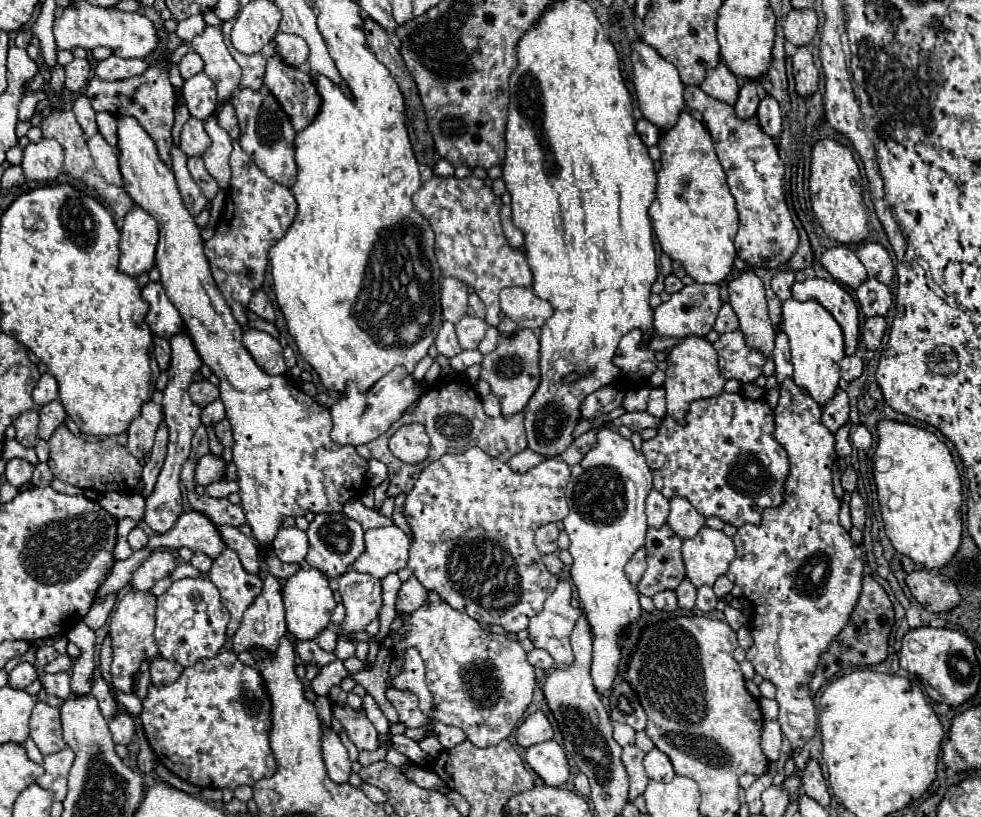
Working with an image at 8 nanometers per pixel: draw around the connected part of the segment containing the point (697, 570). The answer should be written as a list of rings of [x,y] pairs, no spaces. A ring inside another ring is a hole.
[[[703,526],[697,536],[693,538],[683,538],[683,562],[687,568],[687,576],[691,582],[699,588],[703,584],[713,586],[715,580],[727,572],[731,560],[735,558],[735,546],[733,540],[723,532],[723,530],[713,530],[709,526]]]

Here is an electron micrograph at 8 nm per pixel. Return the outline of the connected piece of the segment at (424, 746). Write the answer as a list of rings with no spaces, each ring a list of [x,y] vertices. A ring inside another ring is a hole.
[[[429,736],[429,738],[423,738],[423,740],[419,740],[419,746],[421,746],[421,750],[423,752],[427,752],[431,758],[435,758],[443,748],[441,748],[441,744],[439,744],[439,740],[435,738],[435,736]]]

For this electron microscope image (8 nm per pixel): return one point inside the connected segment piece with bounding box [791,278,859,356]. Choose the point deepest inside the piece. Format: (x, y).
(838, 302)

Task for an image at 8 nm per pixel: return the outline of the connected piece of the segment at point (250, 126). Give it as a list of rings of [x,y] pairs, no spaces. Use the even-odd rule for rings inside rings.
[[[263,86],[261,90],[251,90],[251,88],[243,88],[239,90],[233,100],[231,100],[235,114],[239,118],[239,126],[241,126],[241,148],[253,158],[253,162],[275,182],[283,184],[283,186],[293,186],[295,184],[295,176],[297,176],[297,164],[295,164],[295,130],[291,126],[289,116],[283,112],[281,104],[275,100],[275,96],[271,96],[271,92],[267,92],[267,88]]]

